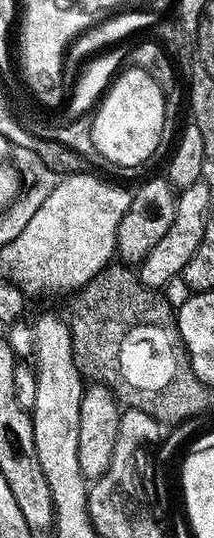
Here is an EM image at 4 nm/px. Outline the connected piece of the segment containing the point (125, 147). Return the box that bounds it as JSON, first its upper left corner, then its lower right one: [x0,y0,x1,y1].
[91,68,166,169]

